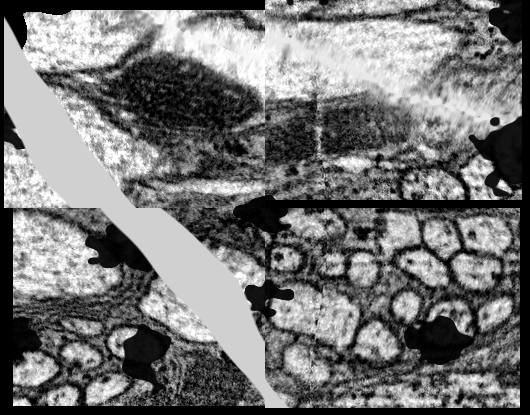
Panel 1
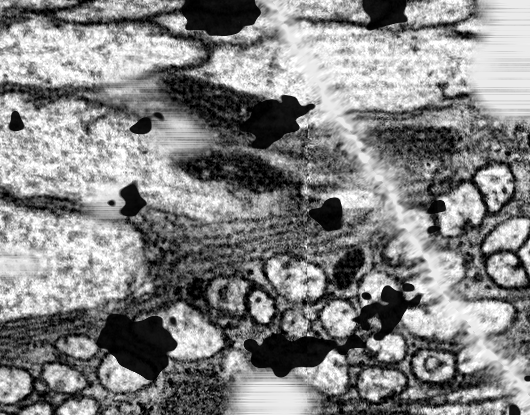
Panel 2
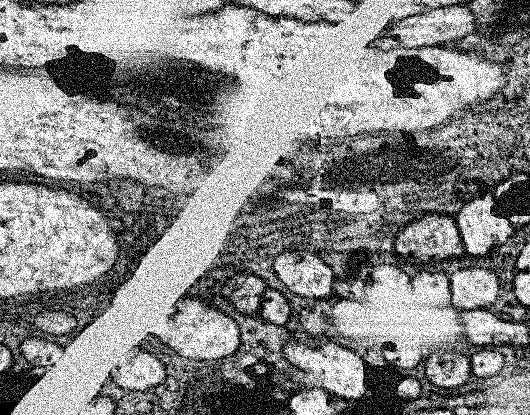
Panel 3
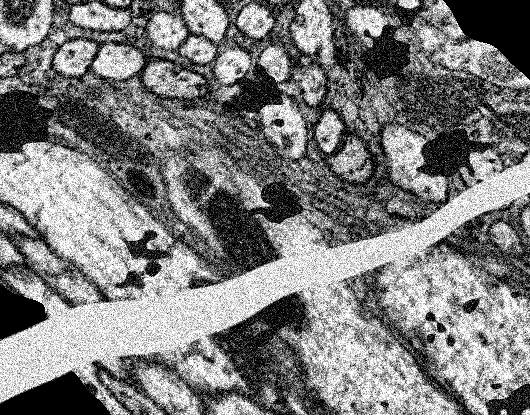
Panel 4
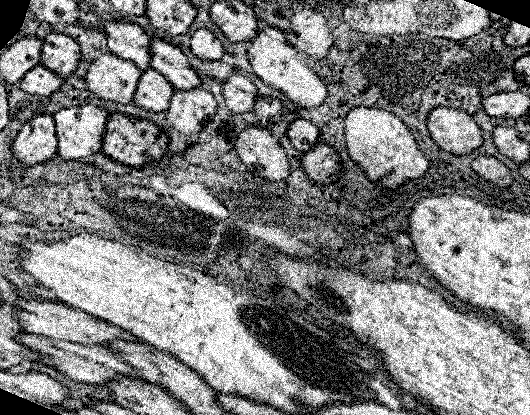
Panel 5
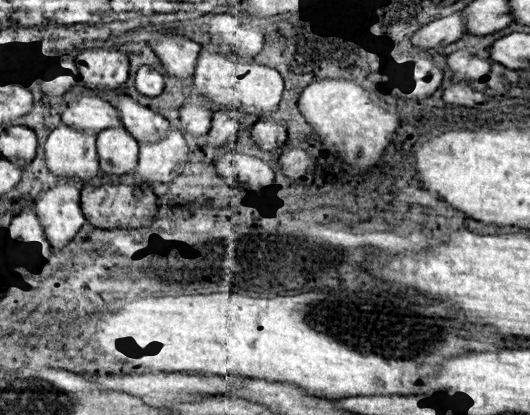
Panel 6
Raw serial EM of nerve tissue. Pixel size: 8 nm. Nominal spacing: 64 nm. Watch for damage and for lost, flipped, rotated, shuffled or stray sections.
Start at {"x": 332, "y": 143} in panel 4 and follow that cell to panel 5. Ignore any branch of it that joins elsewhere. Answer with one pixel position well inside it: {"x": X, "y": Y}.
{"x": 303, "y": 134}

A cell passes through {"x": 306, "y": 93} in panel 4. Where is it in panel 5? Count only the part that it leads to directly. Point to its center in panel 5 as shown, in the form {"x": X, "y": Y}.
{"x": 267, "y": 109}

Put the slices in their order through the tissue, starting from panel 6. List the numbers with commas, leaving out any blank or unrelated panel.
6, 1, 5, 3, 2, 4

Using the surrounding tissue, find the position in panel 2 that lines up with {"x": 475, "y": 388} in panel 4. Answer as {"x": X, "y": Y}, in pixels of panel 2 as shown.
{"x": 19, "y": 222}

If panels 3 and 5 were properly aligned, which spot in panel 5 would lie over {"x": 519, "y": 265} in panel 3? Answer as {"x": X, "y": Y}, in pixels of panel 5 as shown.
{"x": 67, "y": 78}

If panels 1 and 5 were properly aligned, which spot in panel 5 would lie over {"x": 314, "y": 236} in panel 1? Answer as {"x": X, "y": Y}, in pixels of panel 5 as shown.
{"x": 266, "y": 146}

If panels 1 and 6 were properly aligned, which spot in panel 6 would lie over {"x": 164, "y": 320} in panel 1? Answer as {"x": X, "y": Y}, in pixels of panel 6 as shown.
{"x": 375, "y": 101}

